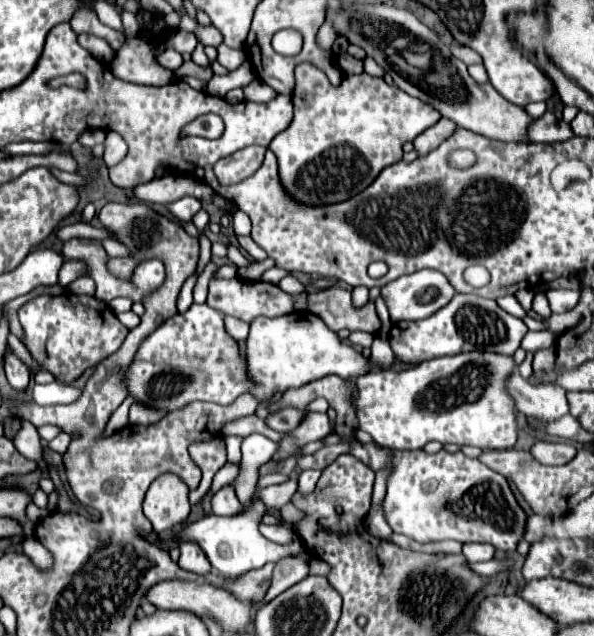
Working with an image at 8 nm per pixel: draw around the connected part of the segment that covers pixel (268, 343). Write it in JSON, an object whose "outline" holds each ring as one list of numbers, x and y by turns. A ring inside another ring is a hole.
{"outline":[[293,311,285,317,261,317,251,323,245,349,245,367,247,379,251,381,249,393,259,403,265,403,277,393,285,393,293,387,303,387,327,375,357,379,371,371,407,371,415,365,405,363,399,357,395,357,391,365,375,365,369,357,363,357,361,351,357,351,353,345,341,341,337,333,325,327,325,323,321,323,321,319,317,319,315,315,307,311]]}

